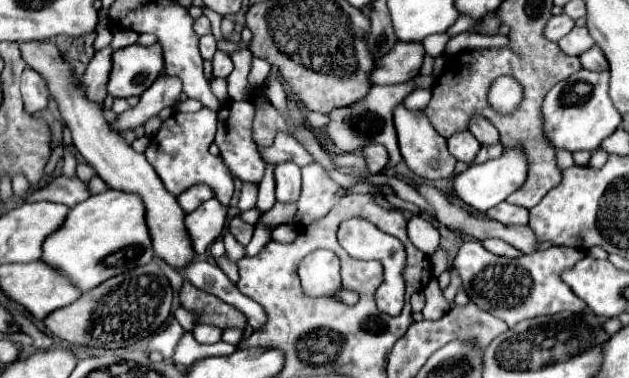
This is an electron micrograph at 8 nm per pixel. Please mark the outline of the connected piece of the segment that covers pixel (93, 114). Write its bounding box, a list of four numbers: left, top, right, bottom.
[22,41,194,269]

